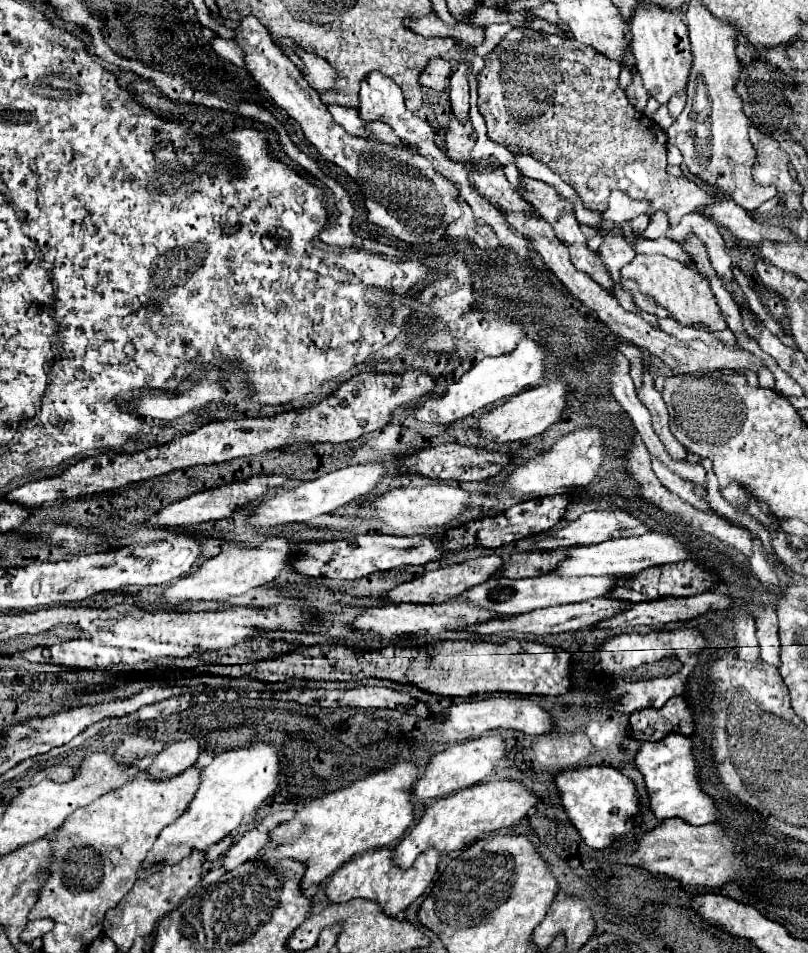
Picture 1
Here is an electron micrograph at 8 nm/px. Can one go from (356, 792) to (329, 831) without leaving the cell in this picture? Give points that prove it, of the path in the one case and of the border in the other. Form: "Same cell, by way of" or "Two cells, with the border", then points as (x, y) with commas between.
Same cell, by way of (345, 813)

